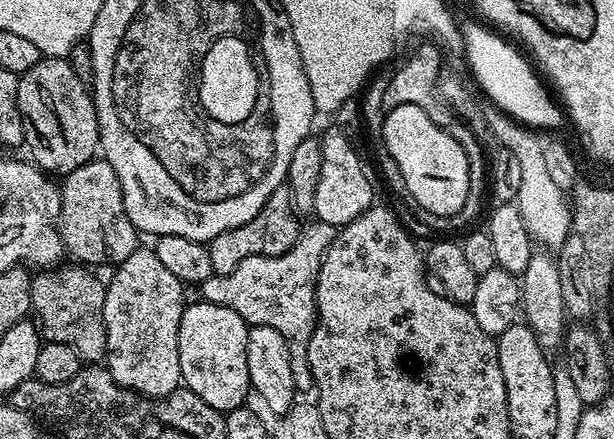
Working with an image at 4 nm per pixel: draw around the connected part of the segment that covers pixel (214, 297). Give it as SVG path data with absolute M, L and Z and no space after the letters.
M312 220L309 226L307 223L301 229L300 239L286 252L282 252L278 256L255 254L242 260L242 264L238 264L238 268L234 268L234 272L211 274L205 282L199 283L198 286L199 297L203 301L238 312L238 316L242 316L242 320L249 326L269 326L274 328L274 332L282 332L290 352L290 373L294 375L294 384L297 391L300 392L313 389L308 349L310 348L310 336L316 327L316 281L324 254L328 251L328 246L335 240L336 231L337 227L319 220Z

